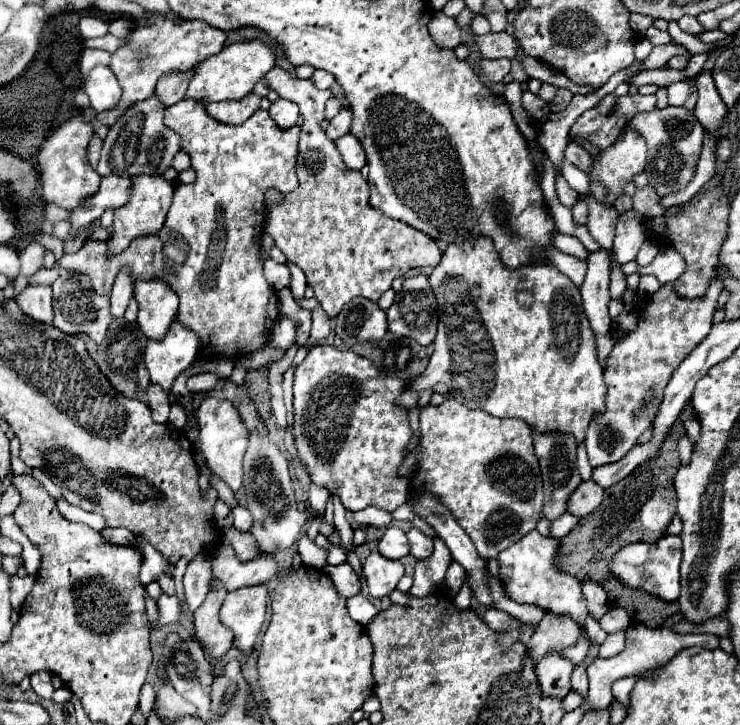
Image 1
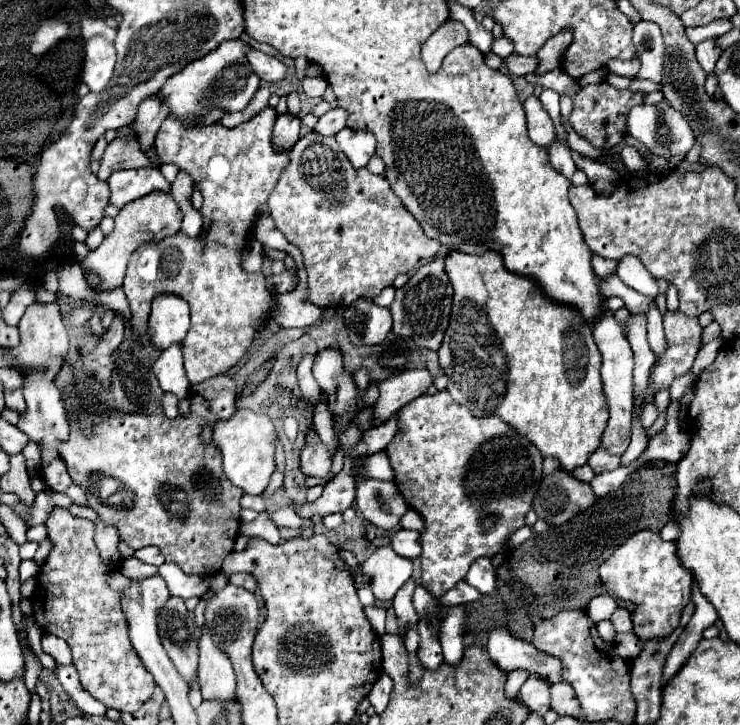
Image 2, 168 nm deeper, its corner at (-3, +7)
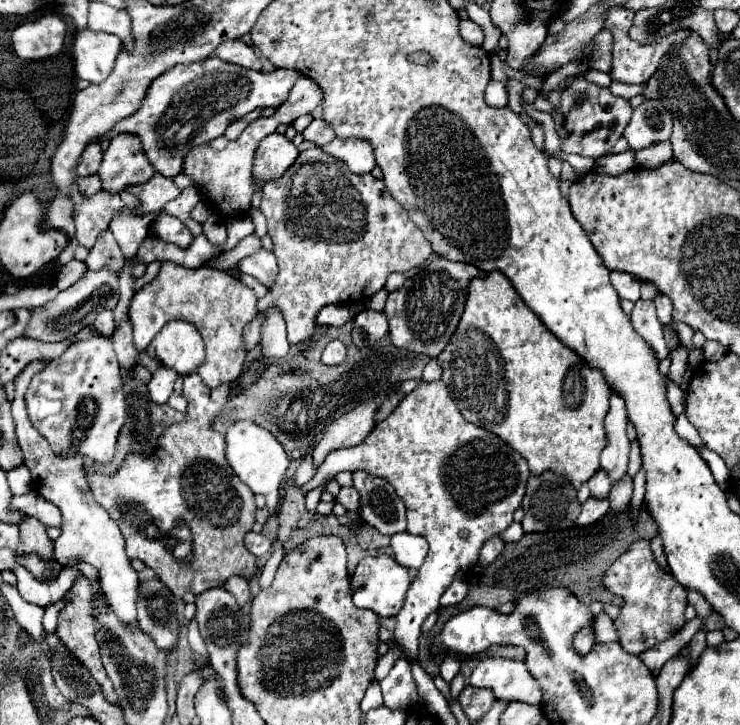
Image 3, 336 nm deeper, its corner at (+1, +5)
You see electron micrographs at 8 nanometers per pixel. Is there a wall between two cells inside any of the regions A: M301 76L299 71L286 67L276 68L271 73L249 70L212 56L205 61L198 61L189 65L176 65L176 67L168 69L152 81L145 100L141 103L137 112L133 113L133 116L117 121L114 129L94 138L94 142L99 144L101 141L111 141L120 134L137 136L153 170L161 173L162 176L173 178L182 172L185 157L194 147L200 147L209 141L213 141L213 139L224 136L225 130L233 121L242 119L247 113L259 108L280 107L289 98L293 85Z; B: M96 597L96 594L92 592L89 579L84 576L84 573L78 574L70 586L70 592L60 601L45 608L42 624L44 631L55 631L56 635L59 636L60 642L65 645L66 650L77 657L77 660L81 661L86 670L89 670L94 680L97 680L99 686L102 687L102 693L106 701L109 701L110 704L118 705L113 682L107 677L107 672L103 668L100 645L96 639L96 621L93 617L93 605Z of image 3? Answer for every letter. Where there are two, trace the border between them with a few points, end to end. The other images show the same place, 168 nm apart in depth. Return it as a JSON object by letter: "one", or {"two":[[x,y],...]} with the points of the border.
{"A":"one","B":{"two":[[70,592],[70,599],[57,614],[55,630]]}}

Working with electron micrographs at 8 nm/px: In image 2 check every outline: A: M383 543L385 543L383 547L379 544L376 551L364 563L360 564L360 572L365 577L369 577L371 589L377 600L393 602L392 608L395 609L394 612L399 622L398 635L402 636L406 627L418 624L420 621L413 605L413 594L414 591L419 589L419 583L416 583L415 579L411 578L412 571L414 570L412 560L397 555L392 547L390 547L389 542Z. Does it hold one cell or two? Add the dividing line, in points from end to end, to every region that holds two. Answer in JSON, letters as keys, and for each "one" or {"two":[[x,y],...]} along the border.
{"A":{"two":[[410,578],[396,591],[392,600]]}}

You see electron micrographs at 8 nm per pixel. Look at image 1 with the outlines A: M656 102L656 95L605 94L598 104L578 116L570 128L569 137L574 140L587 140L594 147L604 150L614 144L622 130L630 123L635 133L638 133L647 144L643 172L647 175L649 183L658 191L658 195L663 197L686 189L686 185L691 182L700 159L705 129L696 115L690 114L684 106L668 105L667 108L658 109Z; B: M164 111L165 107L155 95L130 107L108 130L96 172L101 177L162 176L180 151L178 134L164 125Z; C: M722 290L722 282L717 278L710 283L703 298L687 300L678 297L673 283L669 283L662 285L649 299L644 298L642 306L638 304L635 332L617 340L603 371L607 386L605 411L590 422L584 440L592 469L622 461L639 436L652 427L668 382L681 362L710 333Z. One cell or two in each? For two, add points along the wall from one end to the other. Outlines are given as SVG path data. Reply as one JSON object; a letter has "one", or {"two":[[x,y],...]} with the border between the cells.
{"A":{"two":[[655,108],[637,113],[630,122]]},"B":"one","C":"one"}

